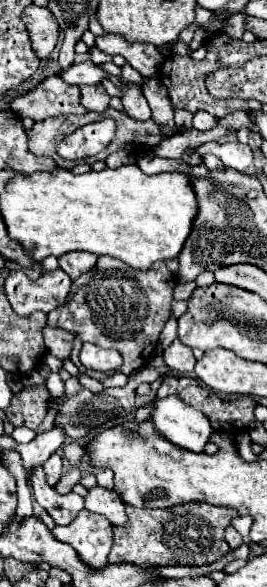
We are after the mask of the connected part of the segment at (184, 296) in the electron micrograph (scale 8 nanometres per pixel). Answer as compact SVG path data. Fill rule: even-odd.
M191 281L188 283L180 284L176 283L178 285L174 288L173 298L174 300L184 300L187 301L191 295L194 289L197 287L195 281Z

